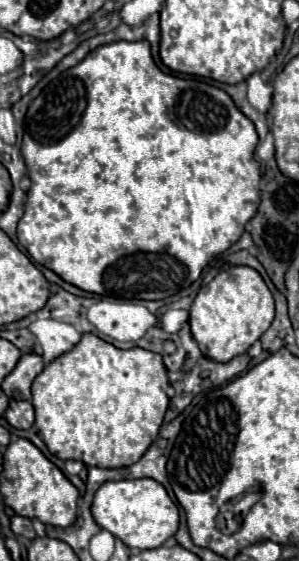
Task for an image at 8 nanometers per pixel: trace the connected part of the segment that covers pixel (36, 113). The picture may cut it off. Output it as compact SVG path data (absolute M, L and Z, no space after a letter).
M115 41L111 45L101 45L91 51L79 65L63 71L57 79L53 79L27 109L21 153L31 179L31 189L27 193L25 215L17 227L17 239L21 247L25 247L33 257L33 261L55 271L63 281L83 291L125 301L155 301L177 295L181 289L187 289L191 283L195 283L201 271L243 235L245 223L255 215L259 207L261 179L261 167L255 161L255 147L257 131L253 129L253 123L237 113L237 107L225 91L197 79L165 75L153 63L147 41Z

